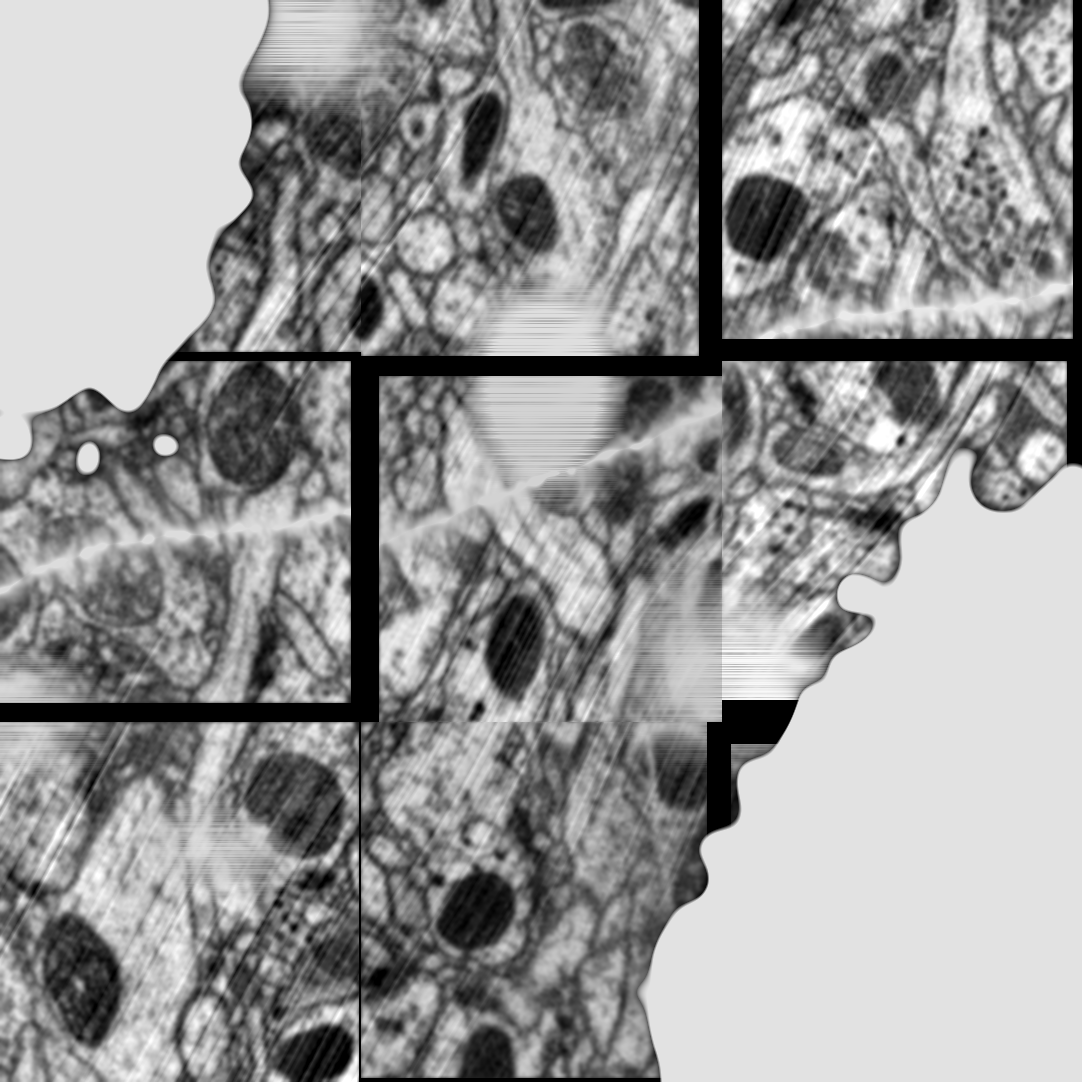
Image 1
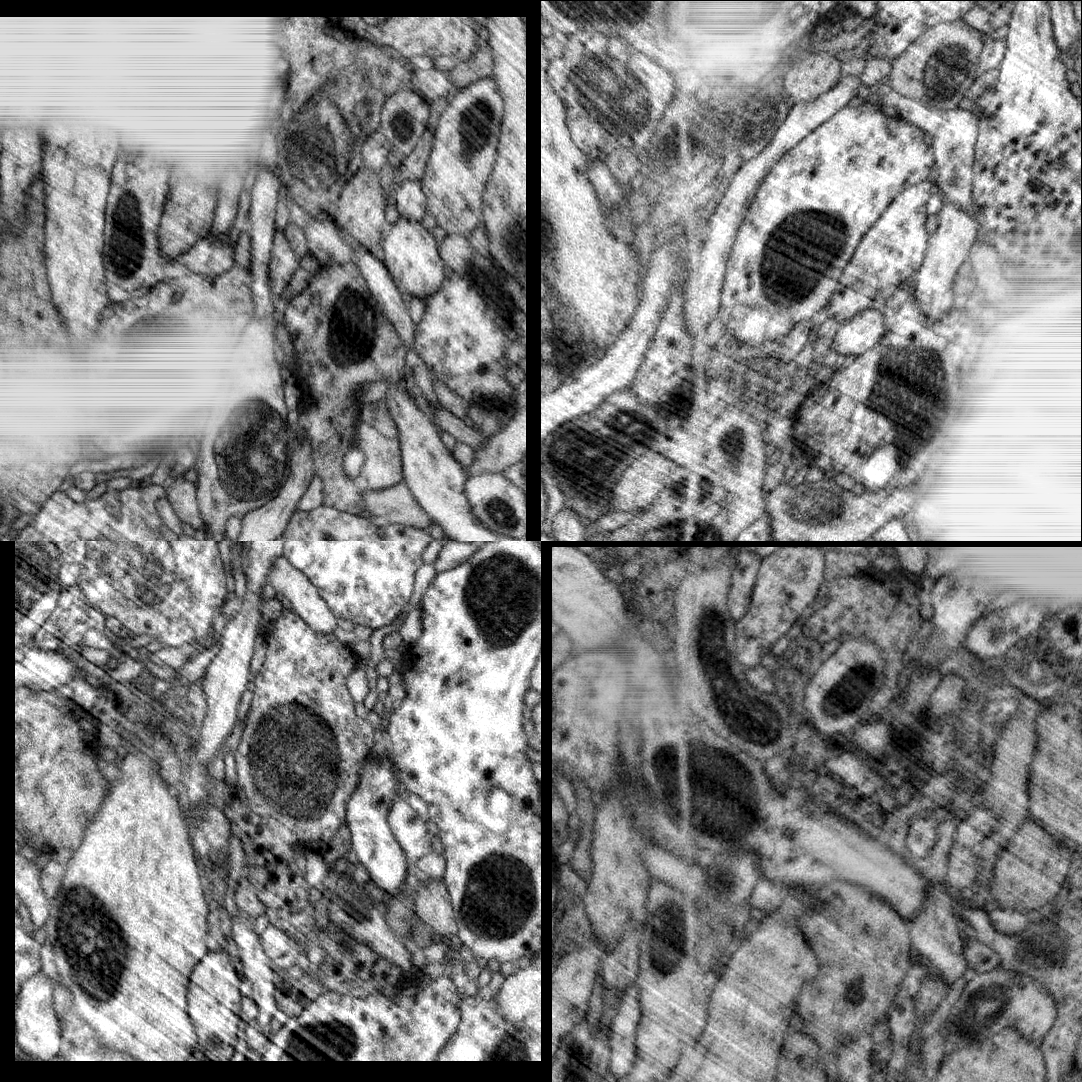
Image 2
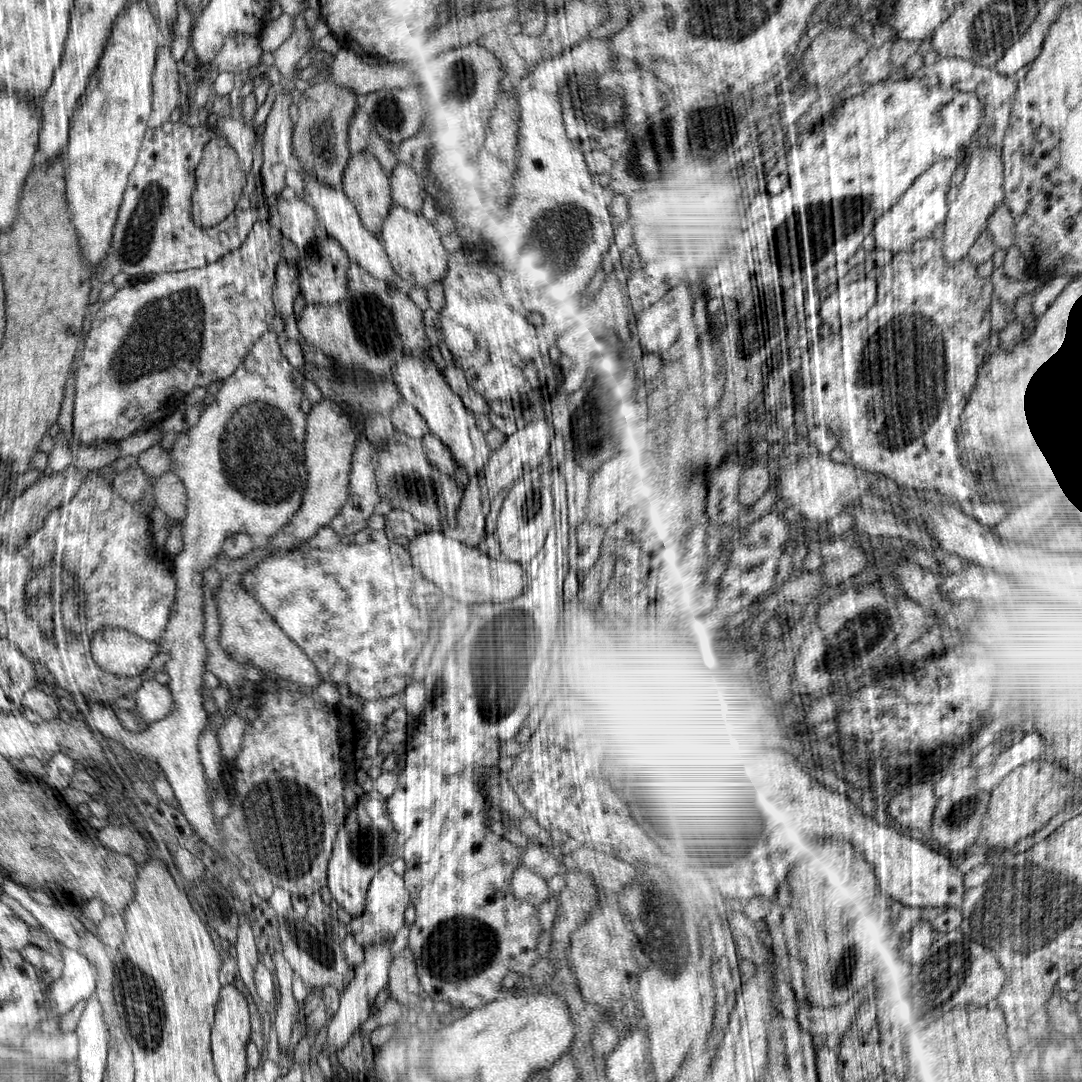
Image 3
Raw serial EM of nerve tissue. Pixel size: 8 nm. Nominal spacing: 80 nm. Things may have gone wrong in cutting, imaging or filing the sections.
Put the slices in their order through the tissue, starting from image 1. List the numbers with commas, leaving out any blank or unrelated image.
1, 2, 3

